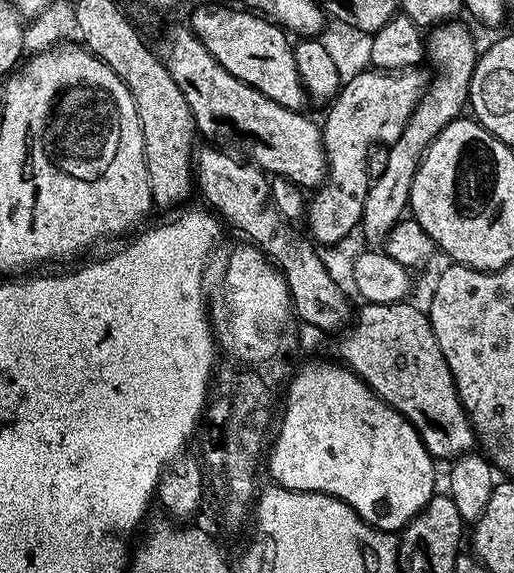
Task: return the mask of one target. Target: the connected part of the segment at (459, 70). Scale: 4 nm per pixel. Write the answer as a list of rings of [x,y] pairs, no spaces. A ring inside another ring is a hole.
[[[443,21],[425,36],[428,63],[430,59],[436,77],[429,82],[426,90],[421,94],[404,133],[389,146],[386,170],[371,182],[369,193],[365,197],[360,233],[362,231],[369,246],[376,247],[383,244],[387,233],[403,218],[409,206],[411,185],[420,161],[435,137],[452,120],[461,116],[469,102],[471,77],[474,66],[478,64],[480,47],[474,44],[473,33],[464,24],[458,22],[462,21]]]

